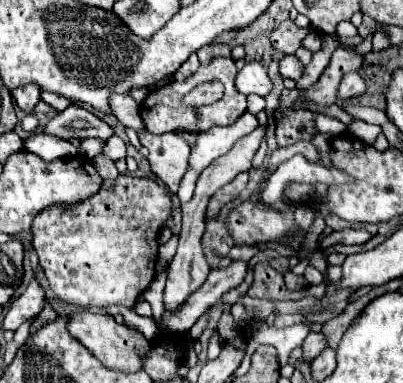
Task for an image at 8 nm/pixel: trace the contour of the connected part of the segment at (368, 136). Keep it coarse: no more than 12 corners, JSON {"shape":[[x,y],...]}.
{"shape":[[353,121],[348,131],[355,138],[373,145],[382,132],[379,126]]}

